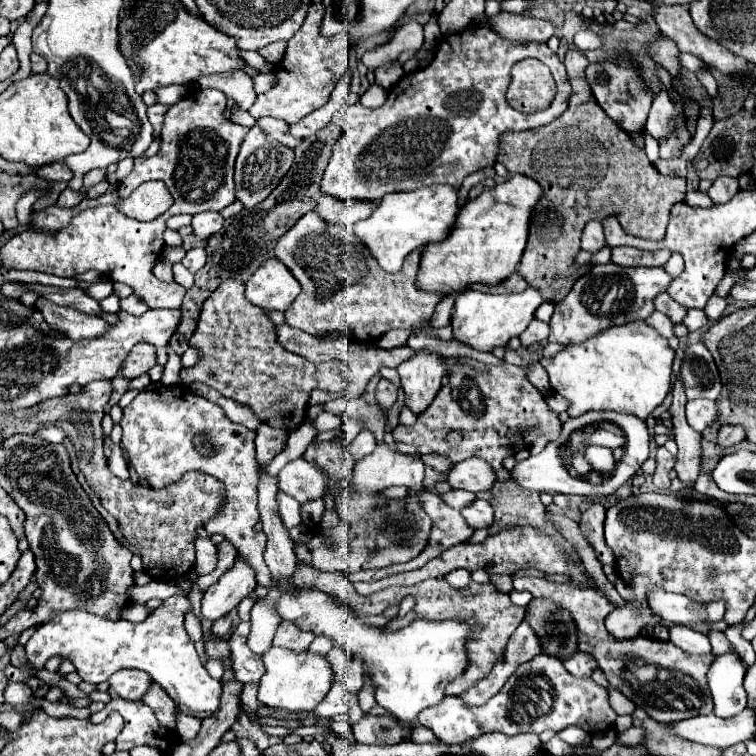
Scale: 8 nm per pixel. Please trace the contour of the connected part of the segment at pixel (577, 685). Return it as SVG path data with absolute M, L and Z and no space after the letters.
M537 655L529 663L523 663L505 687L483 707L463 703L461 697L445 697L437 707L427 707L417 715L417 723L431 729L443 743L463 743L465 739L479 737L483 733L501 731L505 735L517 733L541 733L545 729L561 731L569 725L577 725L587 733L603 733L613 727L617 713L609 705L609 695L593 679L577 679L569 675L559 659L551 655Z

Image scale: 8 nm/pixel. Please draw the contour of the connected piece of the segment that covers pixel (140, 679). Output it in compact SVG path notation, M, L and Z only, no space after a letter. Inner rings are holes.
M119 669L107 681L111 685L111 693L127 701L141 701L141 695L145 695L145 687L149 687L151 683L149 675L137 669Z

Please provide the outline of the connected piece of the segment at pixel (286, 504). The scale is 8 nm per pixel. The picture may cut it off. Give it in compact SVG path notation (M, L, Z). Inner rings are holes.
M279 491L277 501L279 501L279 513L281 513L281 519L283 519L283 525L285 525L287 529L297 527L297 525L301 523L301 509L299 509L299 503L297 503L293 497L285 495L283 491Z

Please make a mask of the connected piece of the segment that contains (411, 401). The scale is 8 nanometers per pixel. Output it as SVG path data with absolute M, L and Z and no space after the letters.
M417 351L415 359L401 363L397 371L405 391L405 407L409 407L415 415L421 415L441 389L441 379L445 375L445 367L441 367L441 355Z

